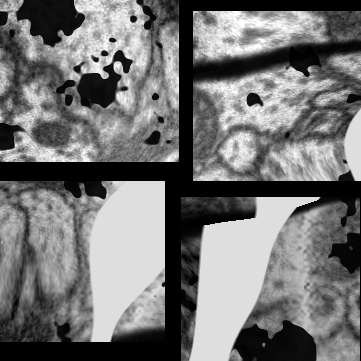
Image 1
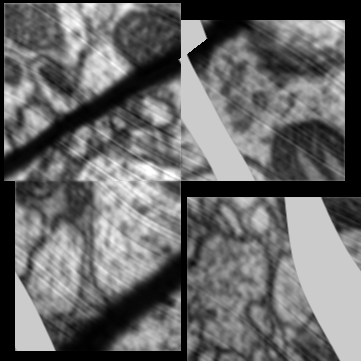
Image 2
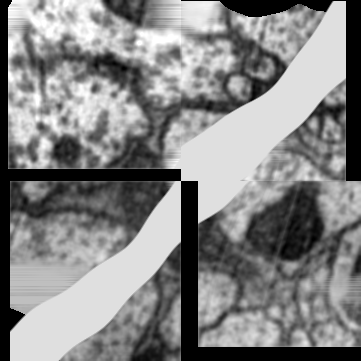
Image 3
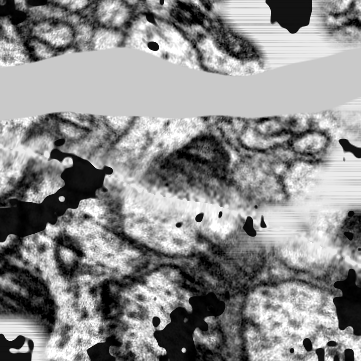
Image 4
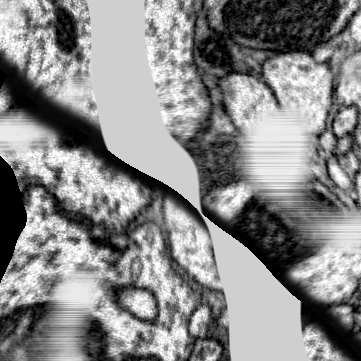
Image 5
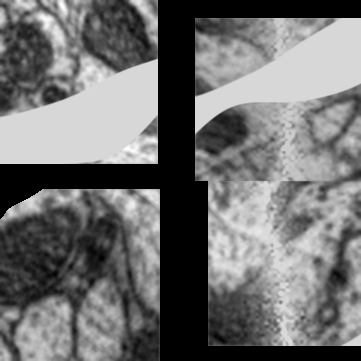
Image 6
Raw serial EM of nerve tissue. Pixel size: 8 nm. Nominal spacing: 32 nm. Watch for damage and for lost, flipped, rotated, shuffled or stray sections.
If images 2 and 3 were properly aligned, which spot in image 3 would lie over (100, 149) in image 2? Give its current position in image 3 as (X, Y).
(341, 109)

